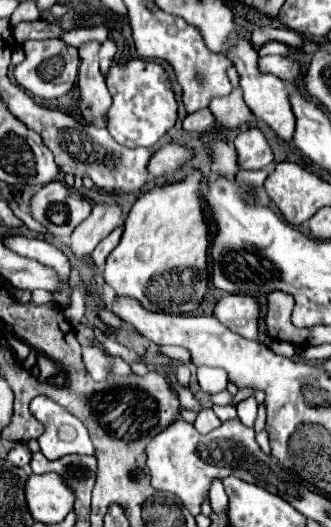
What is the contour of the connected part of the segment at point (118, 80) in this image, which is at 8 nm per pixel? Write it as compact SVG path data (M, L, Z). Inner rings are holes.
M130 59L124 65L112 65L106 73L106 87L112 95L112 105L106 113L106 129L124 147L152 149L178 119L178 103L170 79L160 63L148 59Z

